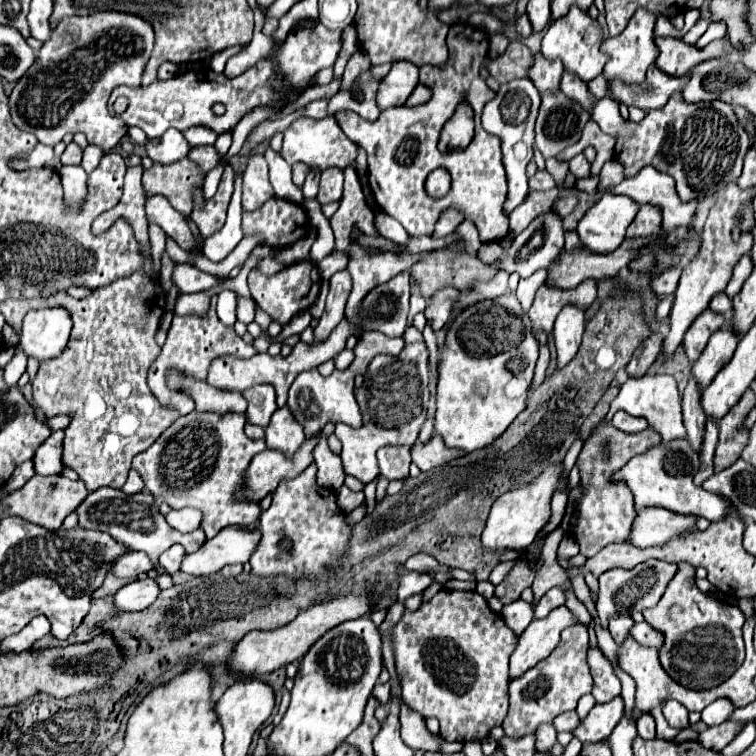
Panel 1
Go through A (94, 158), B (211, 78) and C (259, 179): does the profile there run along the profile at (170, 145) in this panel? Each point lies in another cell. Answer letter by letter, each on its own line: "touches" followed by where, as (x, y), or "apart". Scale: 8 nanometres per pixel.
A: apart
B: touches (166, 130)
C: apart

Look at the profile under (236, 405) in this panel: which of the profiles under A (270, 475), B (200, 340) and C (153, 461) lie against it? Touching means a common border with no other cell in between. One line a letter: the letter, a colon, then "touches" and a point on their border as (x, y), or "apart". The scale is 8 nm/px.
A: apart
B: touches (180, 388)
C: touches (219, 413)

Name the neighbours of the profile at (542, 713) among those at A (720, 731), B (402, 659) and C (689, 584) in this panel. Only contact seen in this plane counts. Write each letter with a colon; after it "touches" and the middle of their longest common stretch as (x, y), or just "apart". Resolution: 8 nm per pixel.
A: apart
B: touches (508, 702)
C: apart

